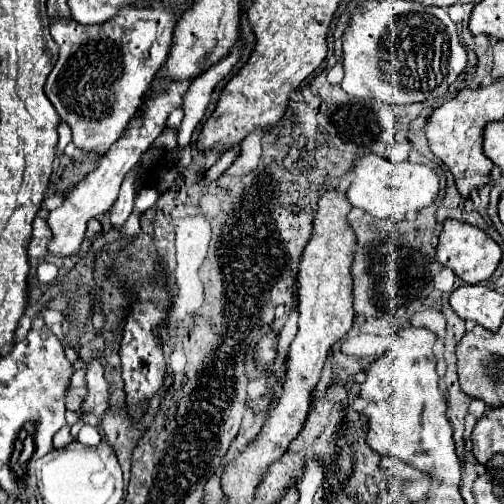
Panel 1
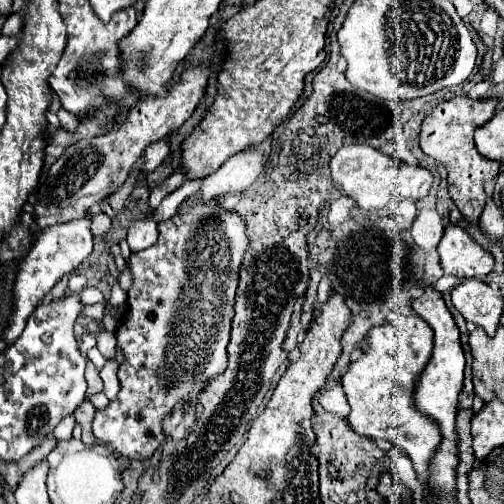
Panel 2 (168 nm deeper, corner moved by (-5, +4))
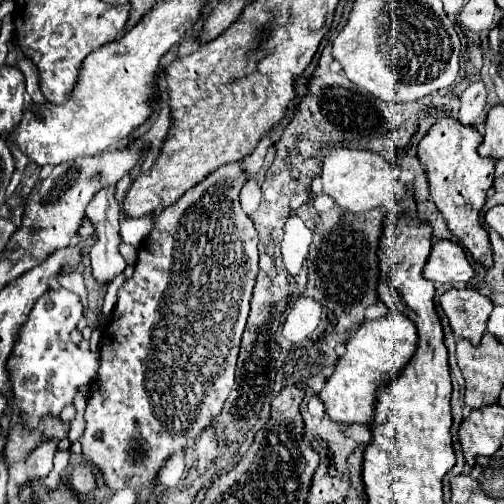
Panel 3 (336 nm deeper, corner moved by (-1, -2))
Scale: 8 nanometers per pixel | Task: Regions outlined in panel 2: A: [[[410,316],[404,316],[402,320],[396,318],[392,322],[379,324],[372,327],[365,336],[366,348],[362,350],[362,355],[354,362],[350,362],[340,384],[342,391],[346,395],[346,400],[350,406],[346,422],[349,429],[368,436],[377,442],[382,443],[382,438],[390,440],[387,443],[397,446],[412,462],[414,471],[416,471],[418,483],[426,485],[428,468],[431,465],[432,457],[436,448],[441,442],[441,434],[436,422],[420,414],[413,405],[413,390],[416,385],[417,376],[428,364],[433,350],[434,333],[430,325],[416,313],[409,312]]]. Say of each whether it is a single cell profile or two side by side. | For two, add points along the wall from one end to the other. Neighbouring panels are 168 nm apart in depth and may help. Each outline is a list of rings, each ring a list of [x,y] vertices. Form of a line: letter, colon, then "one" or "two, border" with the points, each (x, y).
A: one

